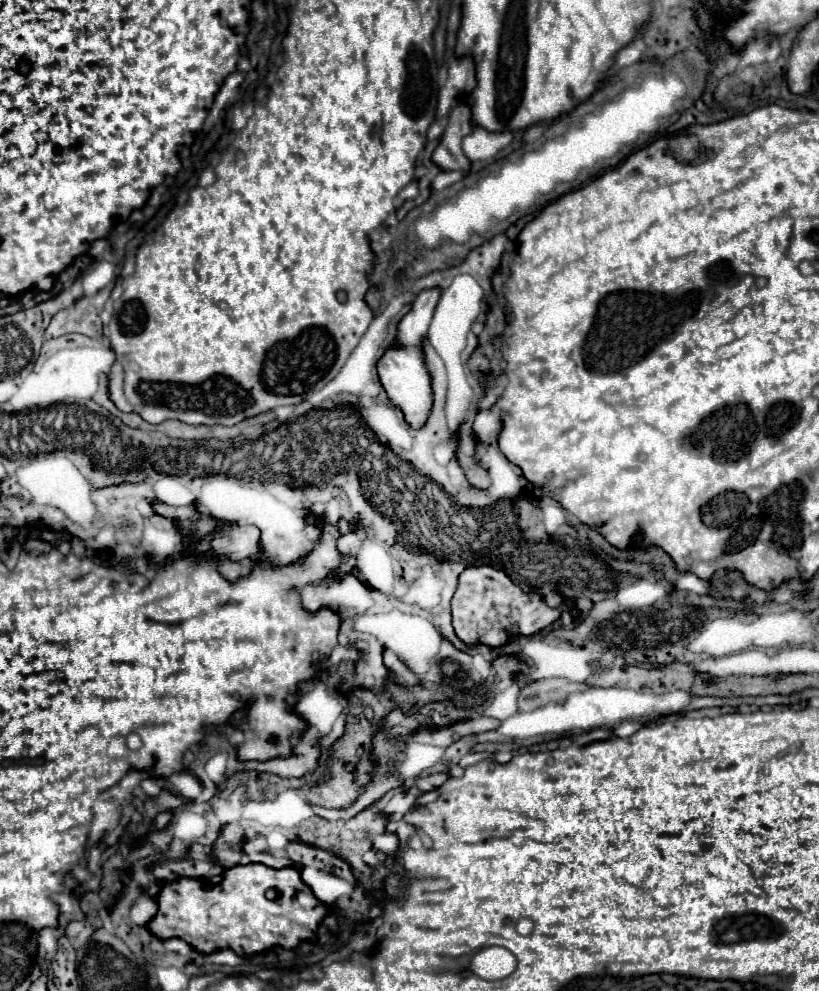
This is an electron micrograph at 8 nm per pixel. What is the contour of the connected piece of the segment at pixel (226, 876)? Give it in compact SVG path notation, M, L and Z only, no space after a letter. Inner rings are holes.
M265 864L233 866L223 870L223 880L217 884L201 878L179 878L165 882L157 894L157 914L147 922L151 934L161 940L181 938L201 954L211 954L223 948L231 948L239 956L251 956L279 944L283 948L295 948L301 940L315 940L317 924L327 914L327 908L319 908L319 900L311 888L301 880L297 868L269 868Z

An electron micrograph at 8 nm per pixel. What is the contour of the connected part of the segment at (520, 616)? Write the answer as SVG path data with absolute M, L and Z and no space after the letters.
M469 566L459 576L459 586L453 596L453 628L467 644L485 642L493 648L503 646L509 634L535 634L557 620L563 608L549 608L537 594L525 594L511 578L493 566Z

